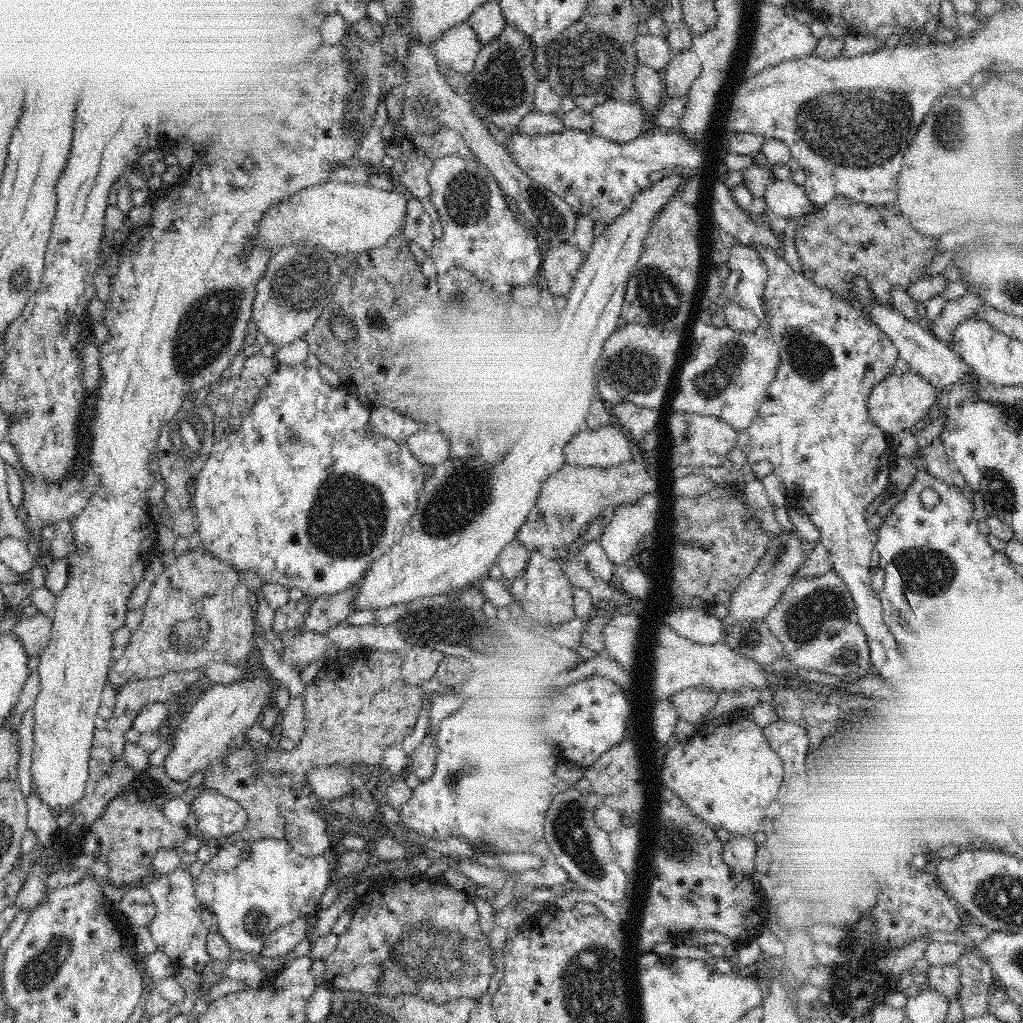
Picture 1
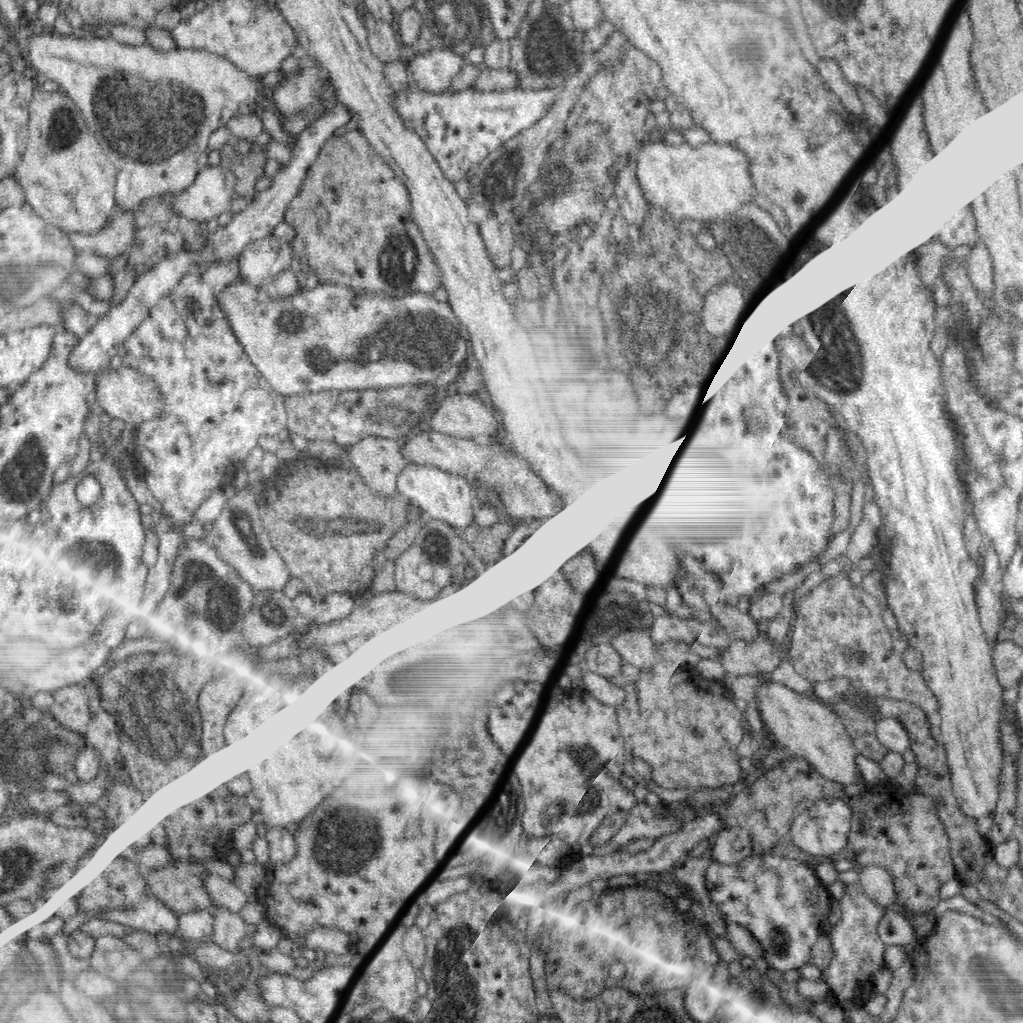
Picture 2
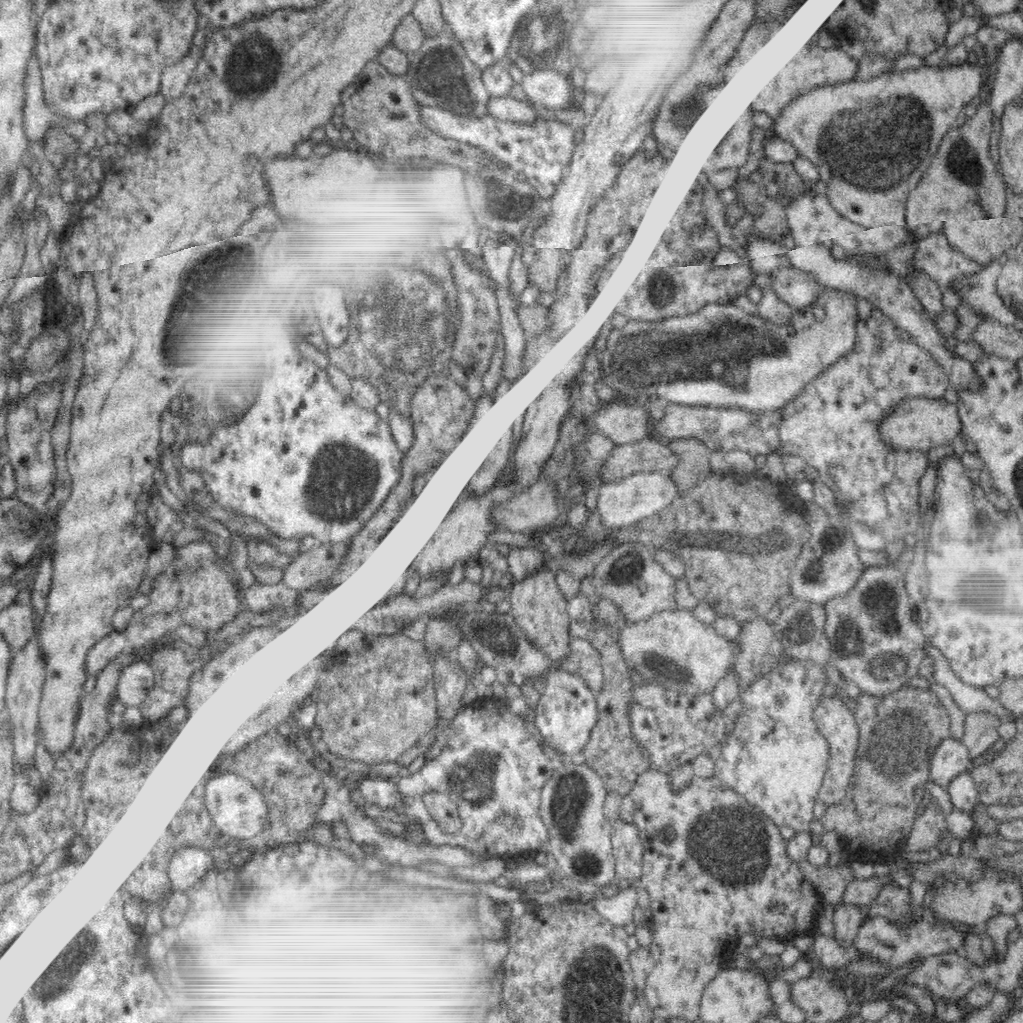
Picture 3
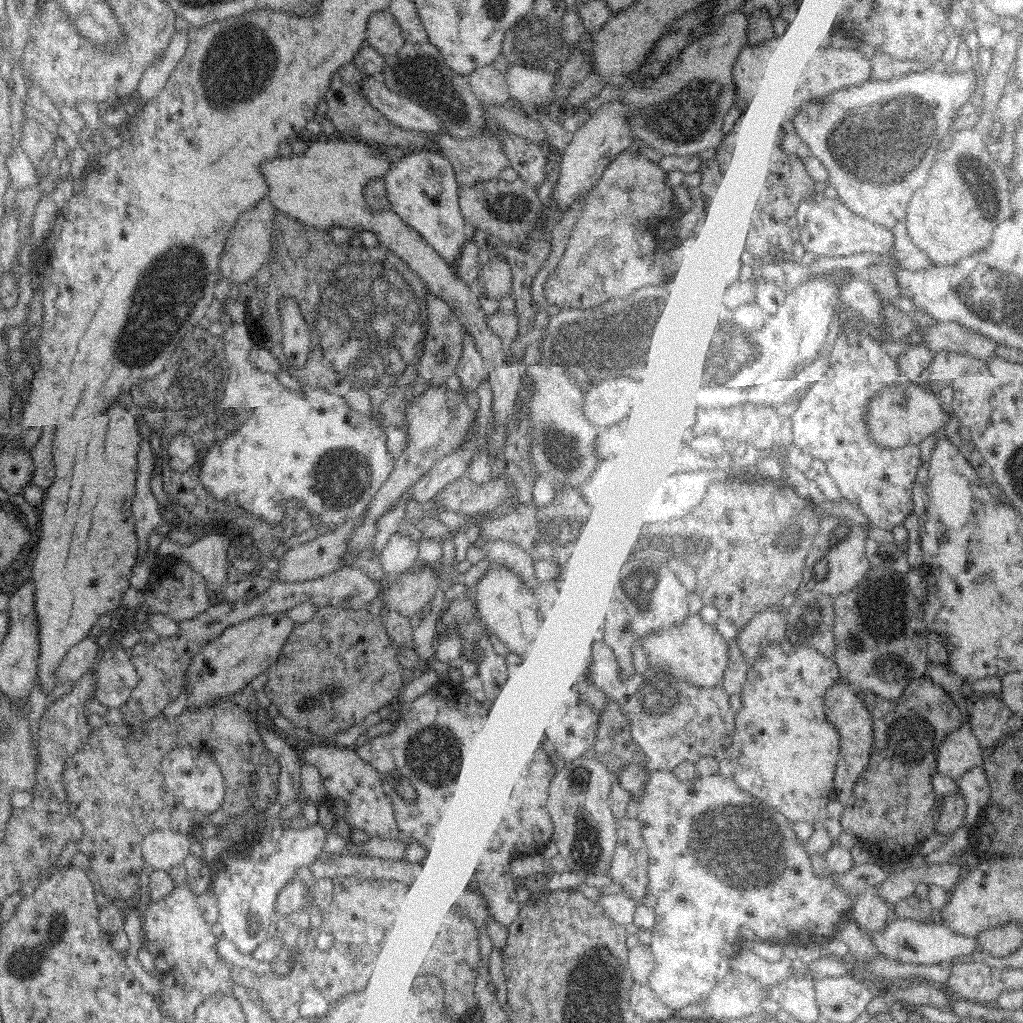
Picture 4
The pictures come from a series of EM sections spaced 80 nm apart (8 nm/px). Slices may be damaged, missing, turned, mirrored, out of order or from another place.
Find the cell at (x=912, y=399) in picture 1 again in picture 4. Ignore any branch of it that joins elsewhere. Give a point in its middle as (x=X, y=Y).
(x=901, y=415)

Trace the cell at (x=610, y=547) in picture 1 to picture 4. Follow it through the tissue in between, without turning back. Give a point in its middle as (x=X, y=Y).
(x=665, y=498)

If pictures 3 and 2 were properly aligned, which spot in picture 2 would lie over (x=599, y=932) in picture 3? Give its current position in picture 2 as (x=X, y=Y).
(x=457, y=913)

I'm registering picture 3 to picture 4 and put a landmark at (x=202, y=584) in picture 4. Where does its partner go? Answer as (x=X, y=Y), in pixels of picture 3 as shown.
(x=220, y=586)

